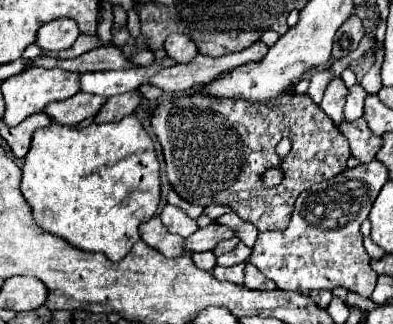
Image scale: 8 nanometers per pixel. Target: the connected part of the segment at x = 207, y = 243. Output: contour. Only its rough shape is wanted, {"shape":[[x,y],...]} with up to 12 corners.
{"shape":[[212,222],[184,240],[184,250],[206,252],[224,238],[228,226]]}

